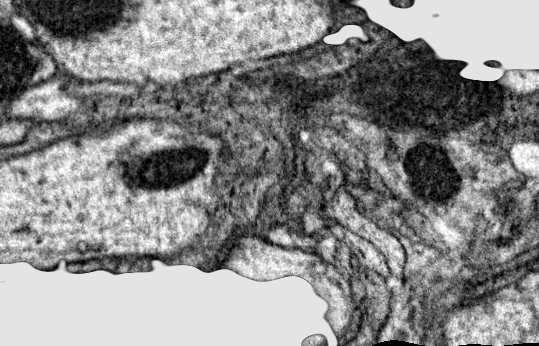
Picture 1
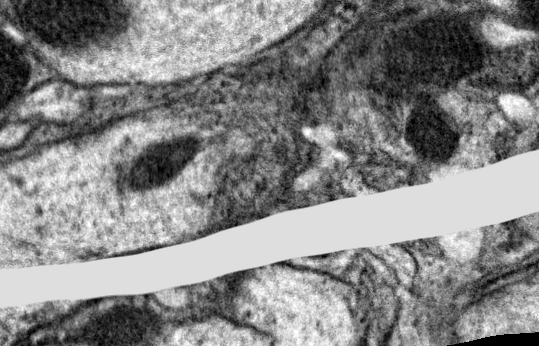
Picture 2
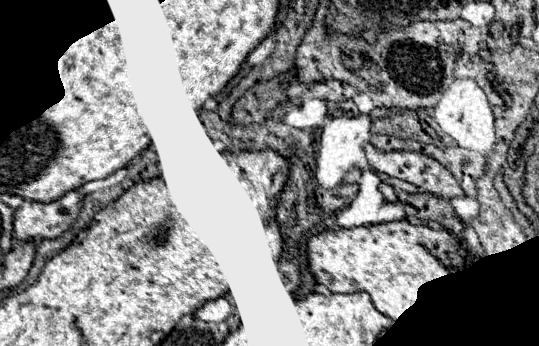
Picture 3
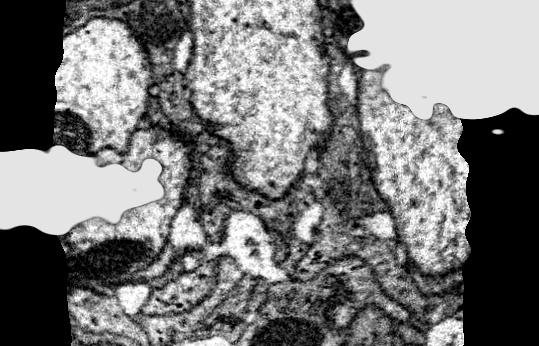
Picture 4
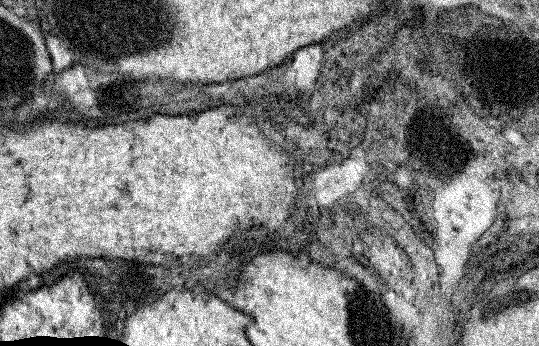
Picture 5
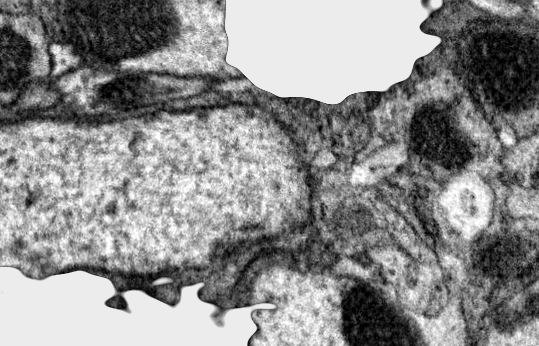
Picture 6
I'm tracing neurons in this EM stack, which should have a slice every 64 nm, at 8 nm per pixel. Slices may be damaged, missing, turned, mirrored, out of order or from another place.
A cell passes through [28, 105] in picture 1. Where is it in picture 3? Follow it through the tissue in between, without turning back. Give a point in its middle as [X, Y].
[36, 220]

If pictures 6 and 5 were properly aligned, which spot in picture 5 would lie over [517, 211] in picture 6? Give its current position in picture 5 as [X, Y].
[522, 210]

